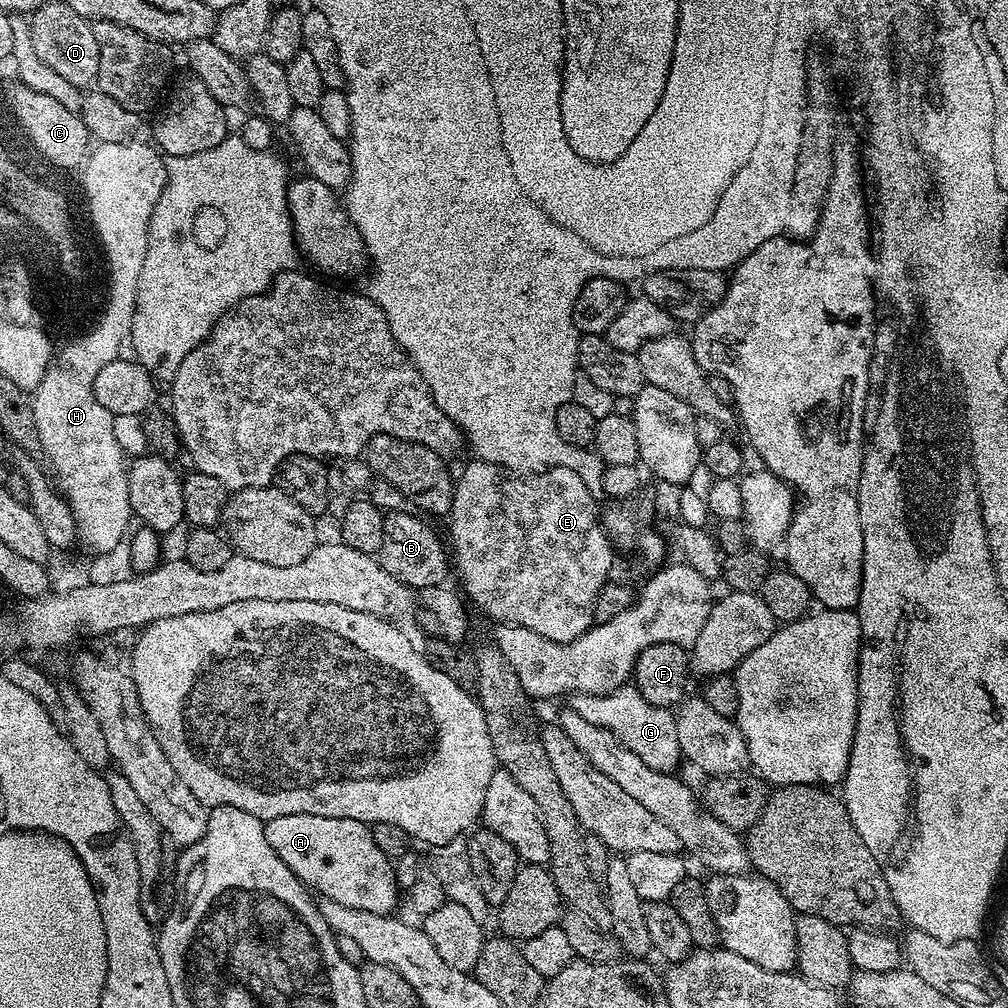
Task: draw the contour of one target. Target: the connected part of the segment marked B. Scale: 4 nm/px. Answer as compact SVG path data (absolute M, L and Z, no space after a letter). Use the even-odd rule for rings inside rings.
M411 511L393 512L385 515L384 529L382 530L382 546L378 559L382 567L387 570L399 584L404 584L413 590L431 590L445 583L450 570L450 556L446 551L446 544L440 541L440 536L427 524L427 519ZM424 519L424 520L419 520ZM444 548L445 552L444 553Z

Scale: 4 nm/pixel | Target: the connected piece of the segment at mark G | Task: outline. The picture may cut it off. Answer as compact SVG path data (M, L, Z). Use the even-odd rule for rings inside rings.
M635 683L623 684L618 690L607 692L604 696L577 692L571 697L570 707L582 714L586 722L594 722L594 726L602 726L613 732L627 748L638 754L638 758L642 758L642 762L646 762L646 766L672 774L677 771L676 767L682 764L676 712L671 708L659 708L646 702Z

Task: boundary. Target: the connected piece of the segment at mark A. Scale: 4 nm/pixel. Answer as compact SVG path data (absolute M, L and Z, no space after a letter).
M286 814L267 821L264 833L266 834L266 842L270 842L270 846L274 846L274 854L278 854L278 858L282 858L282 862L286 862L286 866L290 866L290 870L294 870L296 877L302 883L307 884L313 893L319 894L321 892L319 895L323 899L342 902L342 906L350 906L354 910L370 910L370 914L382 914L383 916L389 915L395 909L392 908L396 904L396 872L392 869L393 861L386 854L382 854L382 850L378 850L369 825L350 818L322 818L318 814Z

